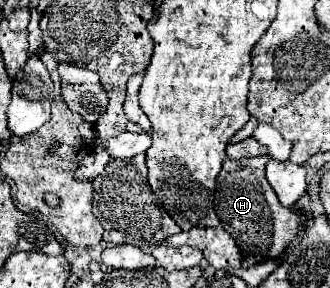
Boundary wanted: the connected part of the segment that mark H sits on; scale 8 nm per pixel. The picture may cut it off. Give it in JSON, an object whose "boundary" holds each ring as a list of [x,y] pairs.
{"boundary":[[[270,155],[264,157],[250,157],[242,161],[224,159],[224,165],[216,177],[216,199],[214,199],[214,211],[226,231],[238,239],[238,247],[242,247],[244,263],[242,267],[252,267],[258,263],[264,263],[266,259],[276,259],[290,247],[296,239],[296,235],[306,227],[302,223],[300,213],[294,211],[294,207],[282,207],[272,191],[272,187],[266,183],[264,177],[264,165],[268,163]]]}

